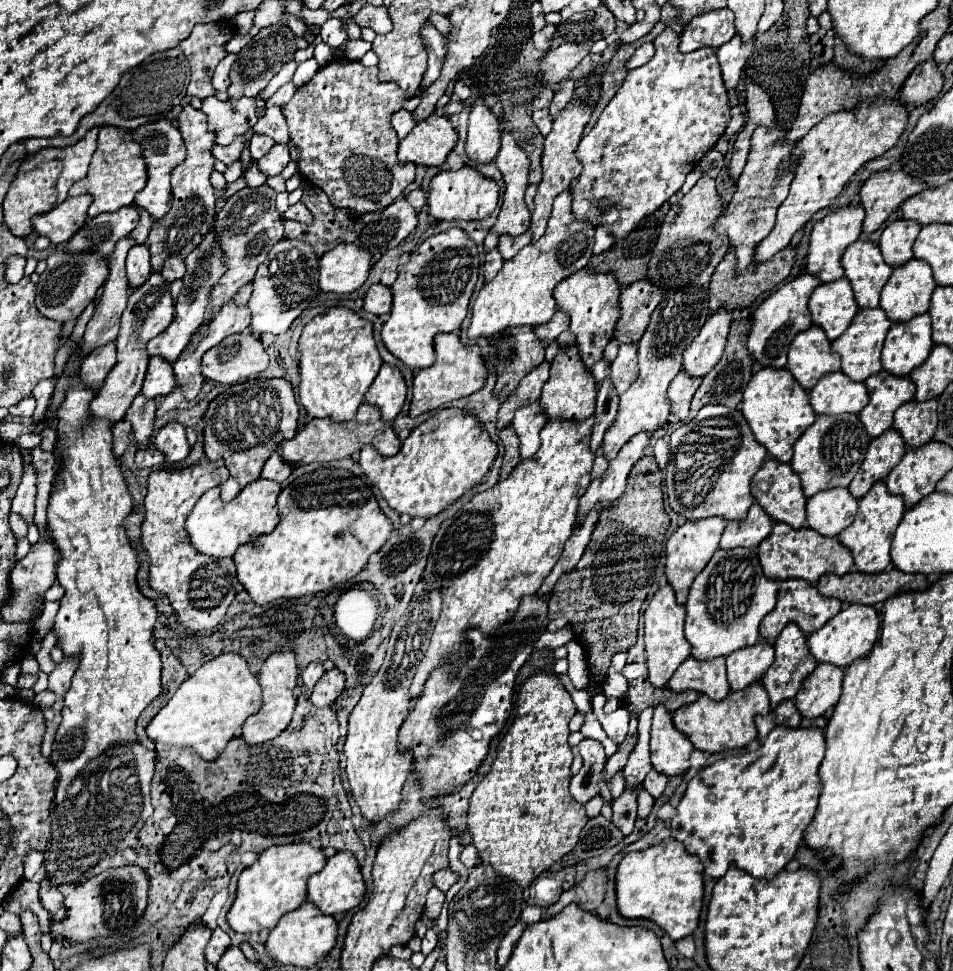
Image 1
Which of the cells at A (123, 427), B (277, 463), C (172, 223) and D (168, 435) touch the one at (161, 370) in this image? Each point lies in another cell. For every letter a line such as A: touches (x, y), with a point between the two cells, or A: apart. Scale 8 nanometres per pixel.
A: apart
B: apart
C: apart
D: apart

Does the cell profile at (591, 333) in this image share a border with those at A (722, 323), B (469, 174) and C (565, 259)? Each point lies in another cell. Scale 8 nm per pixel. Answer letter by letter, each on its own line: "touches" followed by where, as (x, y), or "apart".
A: apart
B: apart
C: touches (559, 283)

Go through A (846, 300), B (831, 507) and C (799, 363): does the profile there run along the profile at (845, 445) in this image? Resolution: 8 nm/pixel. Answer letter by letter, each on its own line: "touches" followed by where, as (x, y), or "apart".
A: apart
B: touches (827, 489)
C: apart

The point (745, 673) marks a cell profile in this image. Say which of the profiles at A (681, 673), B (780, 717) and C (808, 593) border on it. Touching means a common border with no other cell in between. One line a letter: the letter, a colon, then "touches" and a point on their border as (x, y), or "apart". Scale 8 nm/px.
A: touches (726, 674)
B: apart
C: touches (767, 640)

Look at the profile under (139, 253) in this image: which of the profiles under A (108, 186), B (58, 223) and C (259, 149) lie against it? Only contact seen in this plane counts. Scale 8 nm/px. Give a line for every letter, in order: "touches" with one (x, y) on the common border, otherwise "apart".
A: apart
B: apart
C: apart

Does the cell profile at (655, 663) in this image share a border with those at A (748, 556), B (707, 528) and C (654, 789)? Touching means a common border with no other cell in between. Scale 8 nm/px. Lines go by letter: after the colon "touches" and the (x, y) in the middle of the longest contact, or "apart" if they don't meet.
A: touches (683, 631)
B: touches (675, 595)
C: apart

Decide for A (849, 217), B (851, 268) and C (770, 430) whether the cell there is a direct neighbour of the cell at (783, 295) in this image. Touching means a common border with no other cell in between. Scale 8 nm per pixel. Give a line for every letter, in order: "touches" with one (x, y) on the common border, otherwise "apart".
A: touches (814, 275)
B: apart
C: touches (774, 366)

